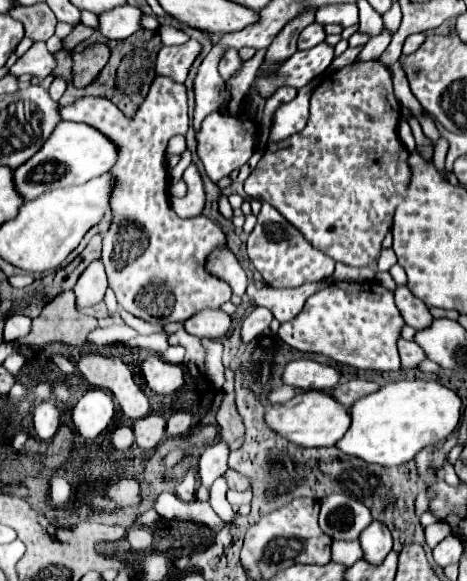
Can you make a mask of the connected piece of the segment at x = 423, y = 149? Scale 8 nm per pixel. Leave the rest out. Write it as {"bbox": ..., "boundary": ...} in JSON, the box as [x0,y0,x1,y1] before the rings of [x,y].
{"bbox":[404,109,434,161],"boundary":[[[404,109],[404,115],[408,115],[410,117],[410,127],[412,127],[412,133],[414,133],[414,139],[416,139],[416,151],[420,153],[420,157],[424,157],[424,159],[428,159],[428,161],[432,161],[432,153],[434,153],[434,143],[422,133],[422,127],[420,127],[420,123],[412,117],[412,113],[408,111],[408,109]]]}

